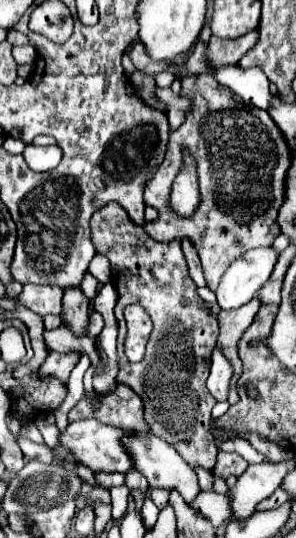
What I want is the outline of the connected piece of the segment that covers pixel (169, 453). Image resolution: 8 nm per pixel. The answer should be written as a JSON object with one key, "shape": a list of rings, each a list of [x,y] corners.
{"shape":[[[147,433],[147,435],[127,435],[127,437],[121,439],[121,443],[127,449],[127,453],[131,455],[133,467],[141,475],[145,475],[145,479],[149,481],[149,487],[151,489],[155,489],[155,487],[167,489],[167,491],[173,491],[175,489],[175,491],[181,493],[181,497],[187,503],[191,503],[197,497],[197,493],[201,491],[199,489],[199,483],[195,479],[195,471],[183,461],[183,457],[175,451],[175,447],[171,447],[169,443],[165,443],[161,437],[151,435],[151,433]]]}

